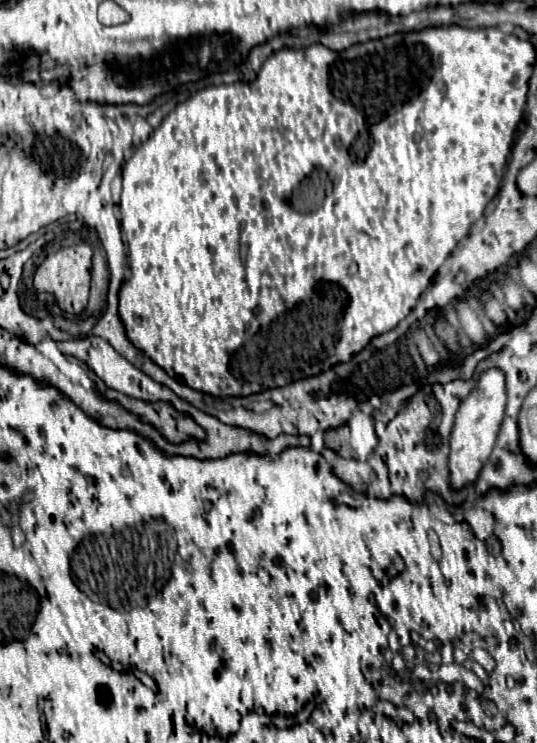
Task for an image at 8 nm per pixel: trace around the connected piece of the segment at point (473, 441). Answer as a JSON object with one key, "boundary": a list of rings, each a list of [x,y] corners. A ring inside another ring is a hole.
{"boundary":[[[491,368],[487,372],[481,374],[475,390],[461,402],[459,410],[457,410],[457,418],[455,418],[455,426],[451,432],[451,440],[449,440],[449,484],[453,490],[461,490],[465,486],[475,484],[483,464],[487,462],[493,444],[497,440],[497,432],[501,426],[501,420],[505,416],[505,404],[507,404],[507,396],[505,396],[505,376],[501,370]]]}

